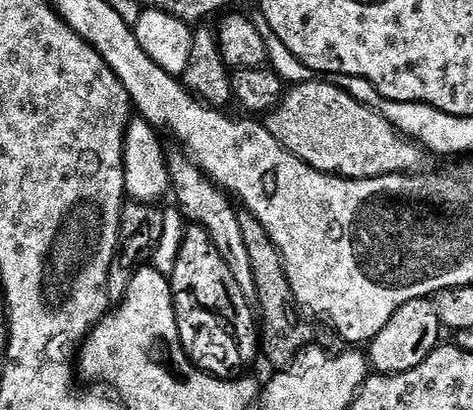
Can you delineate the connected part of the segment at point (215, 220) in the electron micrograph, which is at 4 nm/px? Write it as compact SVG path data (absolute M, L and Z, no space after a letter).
M177 151L177 153L169 152L167 158L168 174L172 180L171 192L174 197L176 193L177 202L175 204L178 206L180 213L191 224L200 225L207 231L211 241L218 248L220 259L225 260L226 267L232 272L238 287L241 288L242 295L246 296L249 303L257 302L256 282L254 282L254 274L252 274L249 248L246 247L245 236L242 235L241 216L239 212L234 211L233 202L219 186L213 184L197 168L191 157Z

